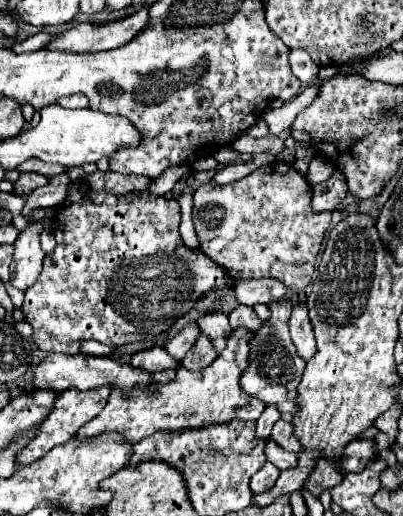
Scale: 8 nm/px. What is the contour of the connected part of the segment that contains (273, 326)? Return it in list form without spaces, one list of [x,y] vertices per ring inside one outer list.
[[[278,300],[270,304],[270,312],[272,316],[264,322],[264,326],[256,332],[256,336],[250,342],[250,366],[246,368],[246,372],[240,378],[240,386],[246,394],[256,396],[260,400],[264,400],[266,404],[274,404],[278,406],[278,410],[282,414],[286,412],[296,412],[296,388],[300,384],[300,376],[304,370],[304,360],[300,360],[300,356],[296,354],[296,348],[290,340],[290,332],[288,332],[288,318],[292,312],[292,302],[290,300]]]

